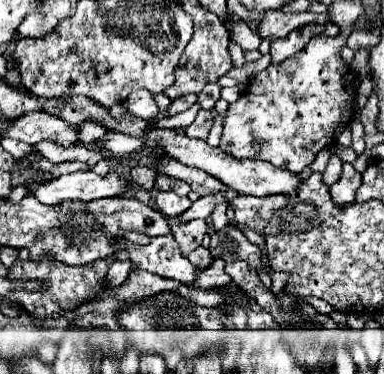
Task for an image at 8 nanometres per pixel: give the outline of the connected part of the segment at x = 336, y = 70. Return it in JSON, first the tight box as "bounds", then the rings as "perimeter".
{"bounds":[219,24,355,172],"perimeter":[[[343,24],[339,36],[335,38],[313,36],[297,56],[287,58],[279,66],[269,66],[263,72],[259,72],[251,80],[249,88],[239,96],[239,100],[229,104],[229,110],[221,114],[223,136],[219,148],[231,156],[259,158],[291,172],[301,172],[303,168],[311,166],[317,152],[335,144],[339,134],[345,126],[351,124],[355,114],[355,78],[339,54],[349,34],[351,26]]]}

